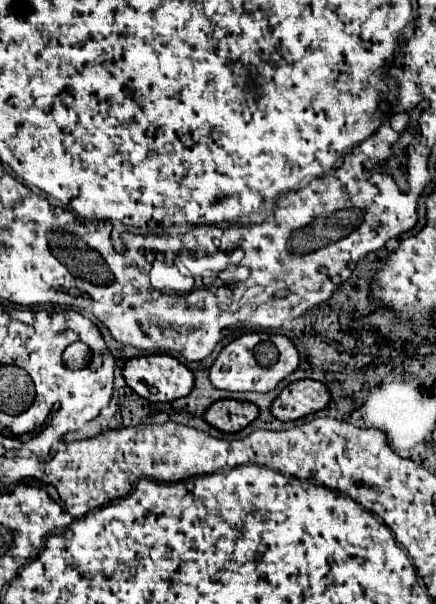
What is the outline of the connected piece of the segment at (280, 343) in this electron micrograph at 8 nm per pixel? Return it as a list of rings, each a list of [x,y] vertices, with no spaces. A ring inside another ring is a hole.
[[[246,333],[226,345],[210,369],[210,381],[216,389],[226,391],[272,391],[282,379],[294,373],[300,367],[300,355],[296,345],[286,335],[268,335],[268,333]],[[260,341],[260,363],[256,359],[256,347]]]

